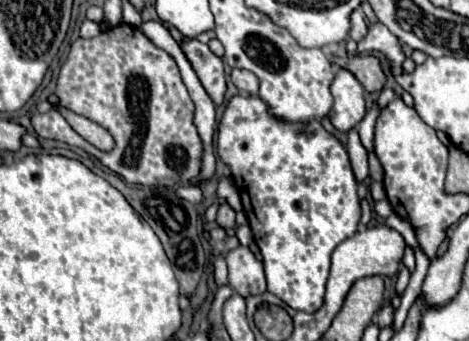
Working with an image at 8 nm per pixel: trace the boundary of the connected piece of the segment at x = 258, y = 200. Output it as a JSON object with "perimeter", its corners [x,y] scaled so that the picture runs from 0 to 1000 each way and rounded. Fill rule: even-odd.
{"perimeter":[[[510,276],[497,282],[480,317],[467,364],[463,440],[471,469],[493,493],[497,528],[514,557],[518,616],[561,751],[569,856],[586,862],[629,909],[676,915],[689,897],[706,745],[719,716],[761,680],[770,639],[761,528],[736,428],[706,399],[684,358],[663,358],[659,370],[616,370],[616,358],[591,358],[591,346],[574,346],[548,282]]]}

